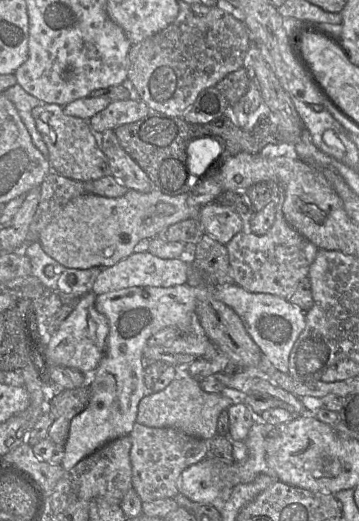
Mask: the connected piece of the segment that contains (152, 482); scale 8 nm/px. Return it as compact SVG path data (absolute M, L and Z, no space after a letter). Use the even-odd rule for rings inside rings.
M135 422L129 434L132 446L130 461L132 467L132 486L142 502L173 498L179 493L177 481L187 467L202 461L209 455L207 441L199 439L175 428L153 428Z

